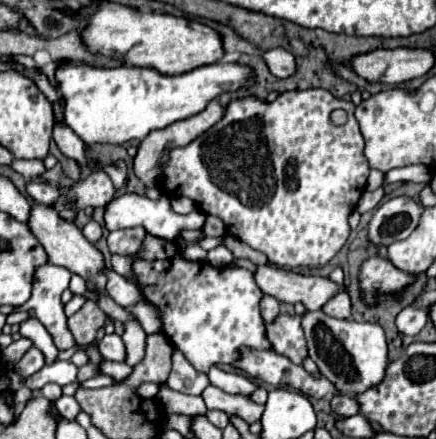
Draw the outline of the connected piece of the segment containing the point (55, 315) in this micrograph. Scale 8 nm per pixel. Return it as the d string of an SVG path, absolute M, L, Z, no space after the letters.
M45 264L35 272L35 288L25 310L35 310L35 318L51 334L57 350L69 350L77 346L71 330L67 328L67 316L63 312L61 294L69 286L71 272L55 264Z

